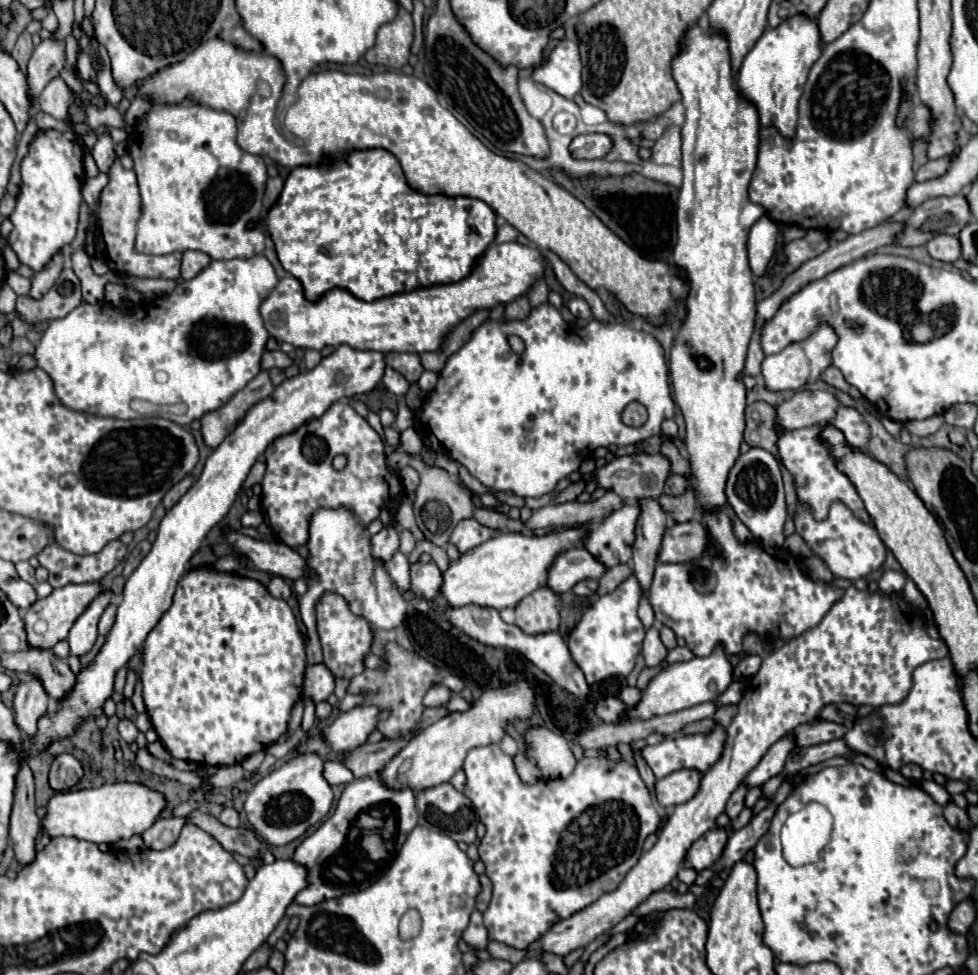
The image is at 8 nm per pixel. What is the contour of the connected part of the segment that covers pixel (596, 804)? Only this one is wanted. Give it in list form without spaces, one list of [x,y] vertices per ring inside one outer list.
[[[488,745],[468,753],[464,771],[464,795],[472,801],[480,821],[486,825],[486,835],[480,841],[478,853],[486,865],[486,875],[494,885],[492,901],[484,911],[484,927],[488,929],[490,939],[516,949],[526,949],[554,923],[616,889],[624,875],[638,863],[644,839],[662,823],[662,813],[658,813],[638,771],[624,761],[610,763],[608,759],[584,757],[566,779],[528,785],[518,777],[512,757],[502,753],[498,745]]]

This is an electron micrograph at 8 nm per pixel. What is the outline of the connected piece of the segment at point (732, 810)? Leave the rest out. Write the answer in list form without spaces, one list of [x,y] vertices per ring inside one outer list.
[[[740,783],[740,787],[730,795],[728,805],[726,805],[726,813],[728,813],[730,819],[736,819],[738,813],[744,809],[744,797],[746,797],[746,793],[748,793],[748,785]]]

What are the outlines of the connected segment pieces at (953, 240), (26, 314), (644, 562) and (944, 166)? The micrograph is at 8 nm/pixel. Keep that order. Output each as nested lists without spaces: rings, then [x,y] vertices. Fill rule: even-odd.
[[[936,235],[926,245],[932,259],[942,263],[954,263],[960,257],[960,241],[954,235]]]
[[[70,259],[62,265],[60,277],[56,279],[54,287],[40,299],[32,301],[28,295],[18,297],[16,313],[30,323],[44,323],[52,319],[66,317],[74,307],[82,303],[80,295],[80,281],[70,267]]]
[[[640,499],[638,503],[642,507],[642,513],[640,513],[638,525],[636,525],[632,567],[634,567],[634,575],[642,589],[638,617],[644,625],[644,629],[650,629],[656,623],[656,619],[654,619],[654,611],[648,603],[648,587],[654,577],[654,569],[658,563],[658,551],[660,551],[662,537],[666,531],[666,513],[660,507],[660,503],[654,499]]]
[[[960,137],[956,139],[956,151],[952,155],[946,155],[946,157],[940,157],[940,159],[934,159],[934,161],[928,161],[926,165],[922,165],[916,173],[916,181],[928,181],[928,179],[936,179],[940,175],[944,175],[954,159],[954,155],[958,153],[958,143],[960,143]]]

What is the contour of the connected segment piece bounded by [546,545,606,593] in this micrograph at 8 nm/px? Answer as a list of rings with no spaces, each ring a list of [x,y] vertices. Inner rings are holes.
[[[578,545],[576,549],[568,549],[568,553],[564,553],[564,557],[556,561],[556,565],[552,565],[546,587],[566,593],[584,579],[600,579],[604,571],[606,565],[594,555],[590,555],[584,545]]]

